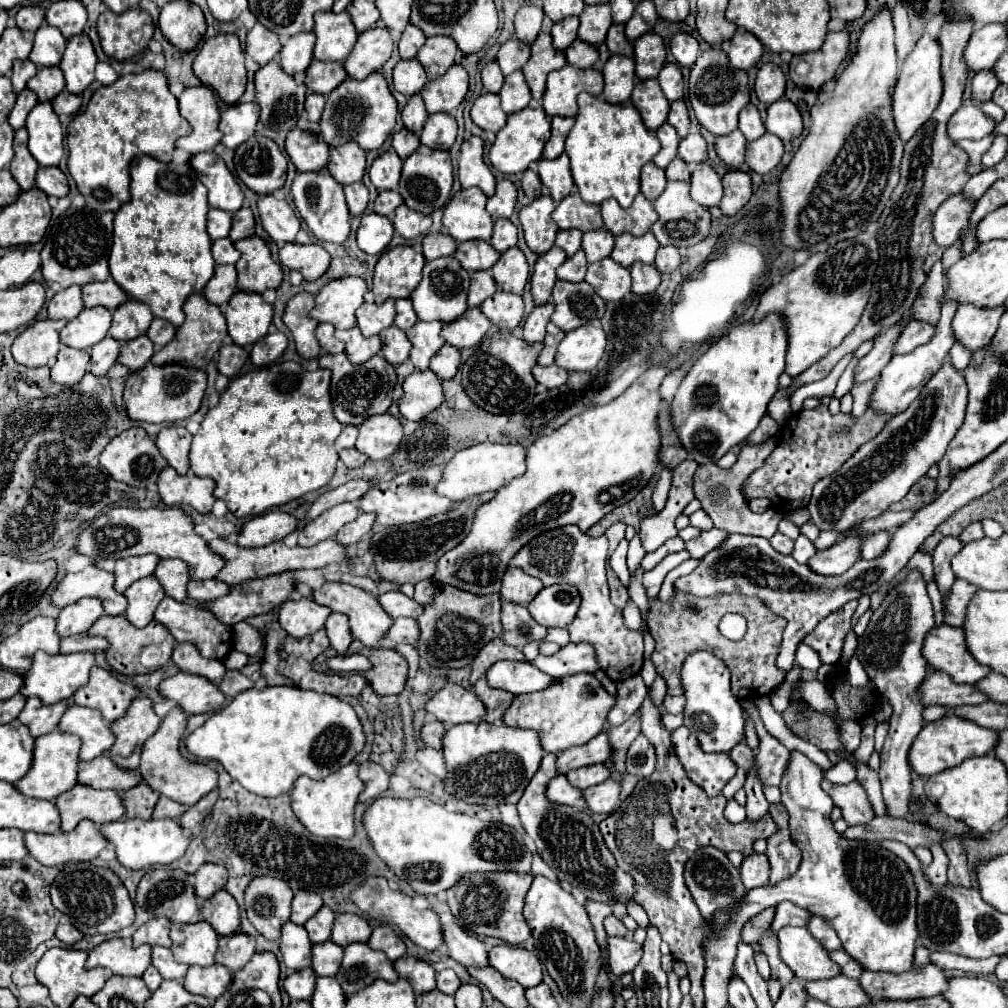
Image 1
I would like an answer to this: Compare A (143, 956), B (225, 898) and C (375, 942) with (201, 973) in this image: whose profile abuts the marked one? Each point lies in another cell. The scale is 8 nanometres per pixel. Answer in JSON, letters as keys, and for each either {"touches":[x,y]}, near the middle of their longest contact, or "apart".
{"A":"apart","B":"apart","C":"apart"}

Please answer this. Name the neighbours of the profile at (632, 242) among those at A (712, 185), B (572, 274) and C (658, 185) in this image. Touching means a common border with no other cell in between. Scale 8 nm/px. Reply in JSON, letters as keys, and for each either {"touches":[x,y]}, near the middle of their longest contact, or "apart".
{"A":"apart","B":"apart","C":"apart"}

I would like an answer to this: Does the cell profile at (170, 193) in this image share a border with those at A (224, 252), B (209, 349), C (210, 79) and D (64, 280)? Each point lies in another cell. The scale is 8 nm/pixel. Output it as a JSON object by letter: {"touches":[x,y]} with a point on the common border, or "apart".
{"A":{"touches":[211,253]},"B":{"touches":[183,306]},"C":"apart","D":{"touches":[111,246]}}

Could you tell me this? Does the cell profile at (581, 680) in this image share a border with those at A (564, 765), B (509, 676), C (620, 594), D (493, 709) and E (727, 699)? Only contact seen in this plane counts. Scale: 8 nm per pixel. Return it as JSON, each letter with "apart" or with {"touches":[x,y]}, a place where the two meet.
{"A":{"touches":[579,744]},"B":{"touches":[534,691]},"C":"apart","D":{"touches":[508,707]},"E":"apart"}

